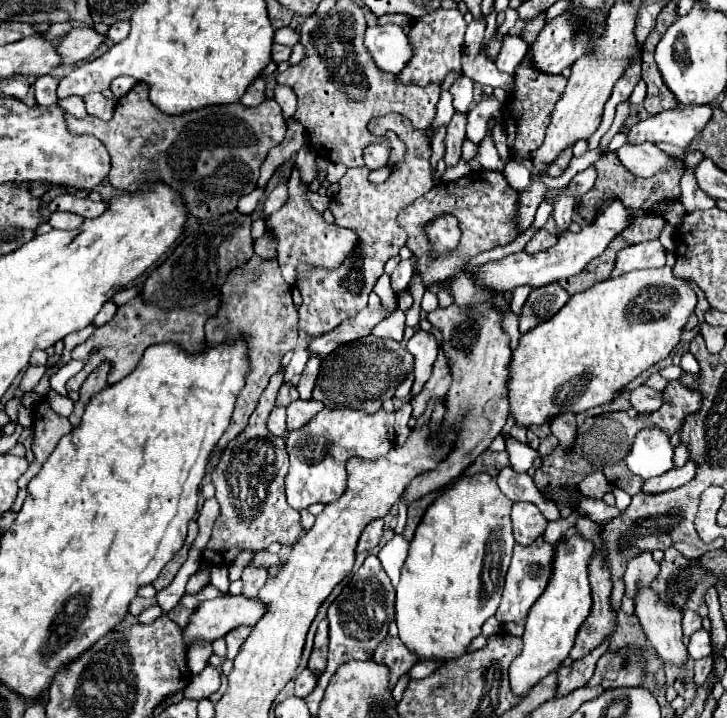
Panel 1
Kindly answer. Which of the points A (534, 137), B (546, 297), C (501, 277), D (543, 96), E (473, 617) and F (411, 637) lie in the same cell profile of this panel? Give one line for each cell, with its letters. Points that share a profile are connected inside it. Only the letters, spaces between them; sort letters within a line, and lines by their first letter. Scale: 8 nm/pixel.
A D
B
C
E F

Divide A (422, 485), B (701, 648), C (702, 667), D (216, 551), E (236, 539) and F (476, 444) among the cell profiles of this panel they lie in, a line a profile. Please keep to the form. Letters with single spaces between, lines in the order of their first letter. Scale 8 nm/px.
A F
B
C
D E

